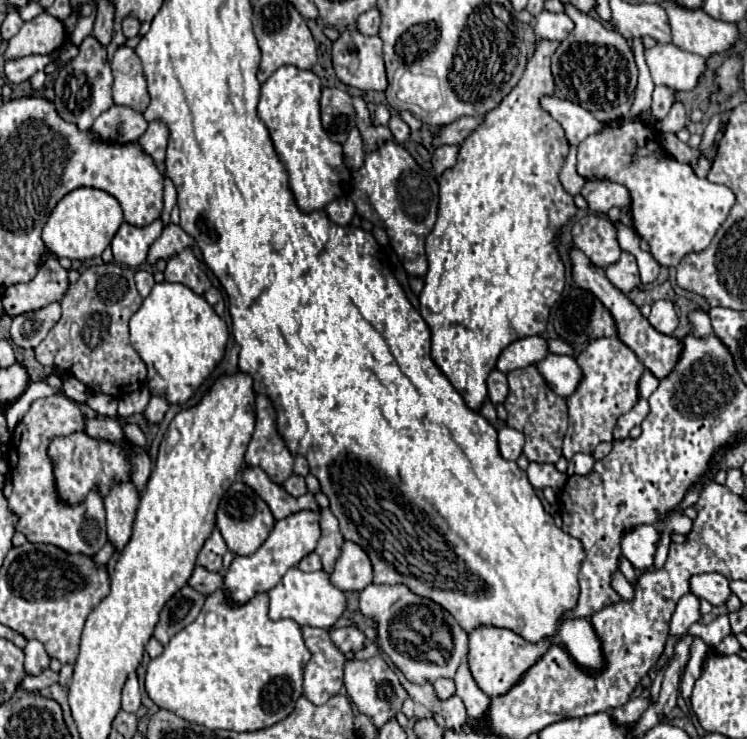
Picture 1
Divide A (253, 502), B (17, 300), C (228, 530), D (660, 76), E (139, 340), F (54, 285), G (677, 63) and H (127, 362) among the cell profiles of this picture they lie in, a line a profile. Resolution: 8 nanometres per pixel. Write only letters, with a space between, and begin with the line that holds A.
A C
B F
D G
E
H

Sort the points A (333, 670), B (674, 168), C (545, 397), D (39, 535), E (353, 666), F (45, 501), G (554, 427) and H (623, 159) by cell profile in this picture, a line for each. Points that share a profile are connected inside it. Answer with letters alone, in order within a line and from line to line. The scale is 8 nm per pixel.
A
B H
C G
D F
E

